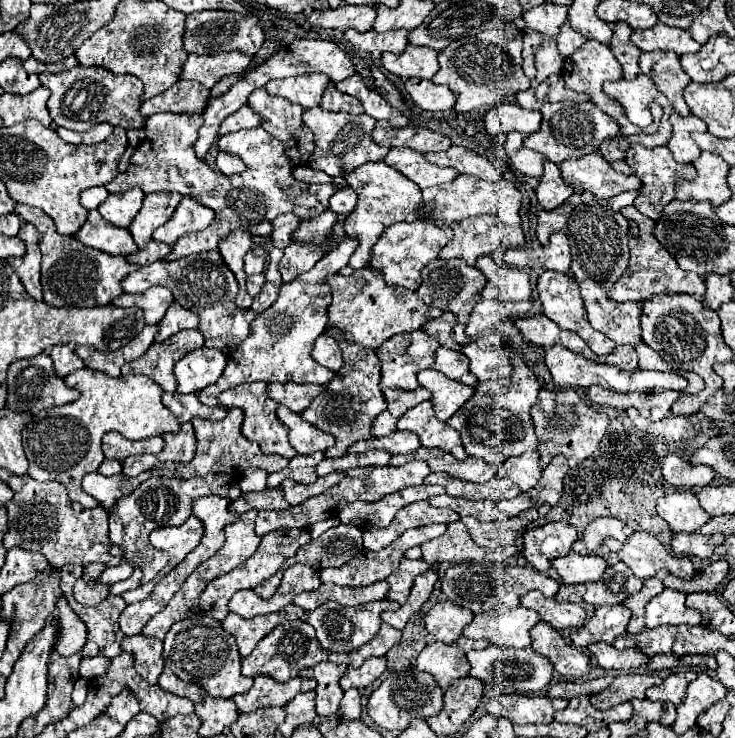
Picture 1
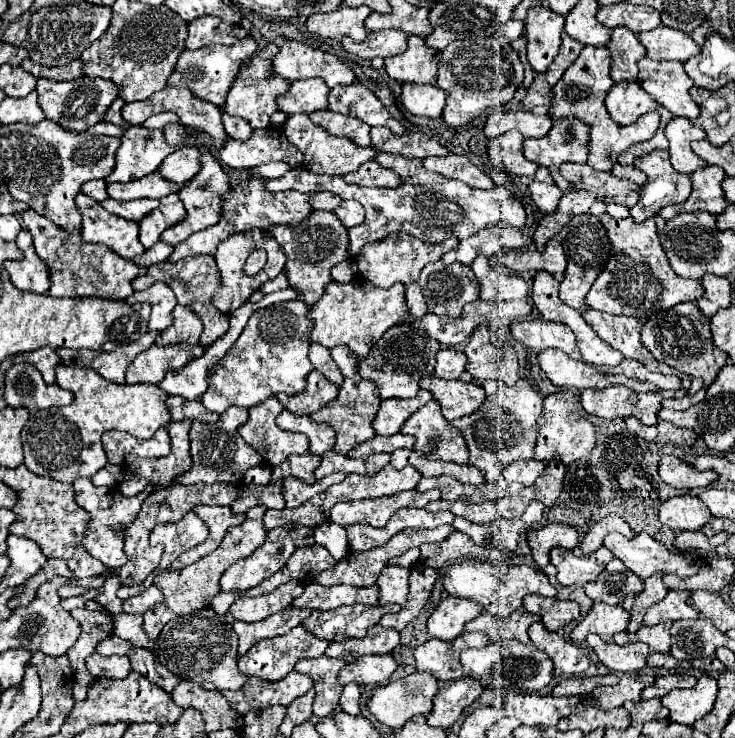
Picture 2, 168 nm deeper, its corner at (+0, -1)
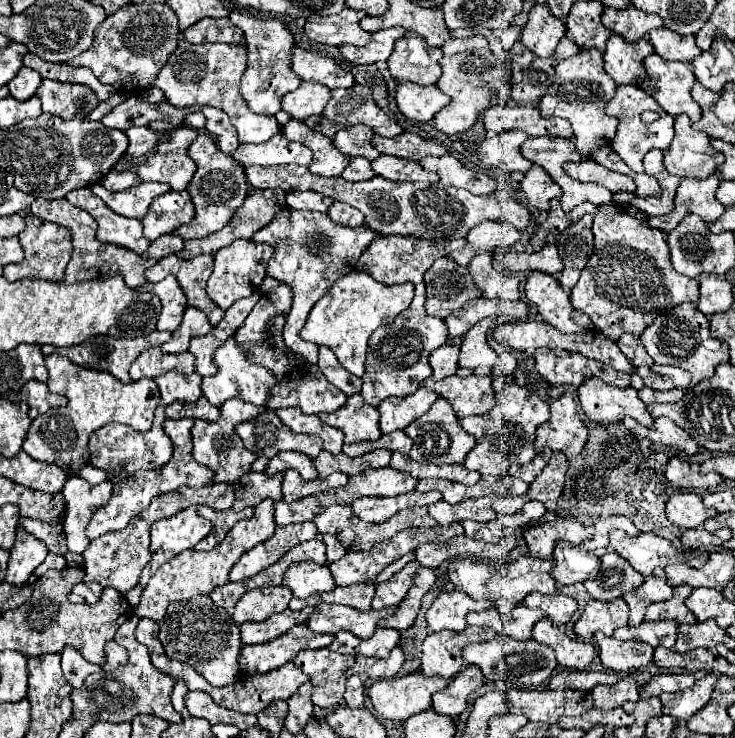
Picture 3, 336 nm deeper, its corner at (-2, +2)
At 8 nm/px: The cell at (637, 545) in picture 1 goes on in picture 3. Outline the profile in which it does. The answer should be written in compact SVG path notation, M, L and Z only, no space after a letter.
M612 532L610 542L614 550L626 558L634 570L638 570L642 576L650 576L654 568L662 566L666 568L668 564L676 562L686 562L688 566L702 566L706 562L706 552L688 552L674 550L672 544L666 538L660 538L652 532L638 534L638 536L628 536L624 532Z

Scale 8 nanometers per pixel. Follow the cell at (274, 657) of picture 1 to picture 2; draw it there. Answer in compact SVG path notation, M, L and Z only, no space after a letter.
M298 625L282 637L272 637L272 639L266 639L266 641L258 641L258 645L254 645L254 649L250 649L244 657L238 659L238 667L248 677L260 677L260 679L266 679L266 681L280 681L294 669L294 665L300 659L320 657L320 655L324 655L326 647L328 647L328 641L316 639L302 625Z

